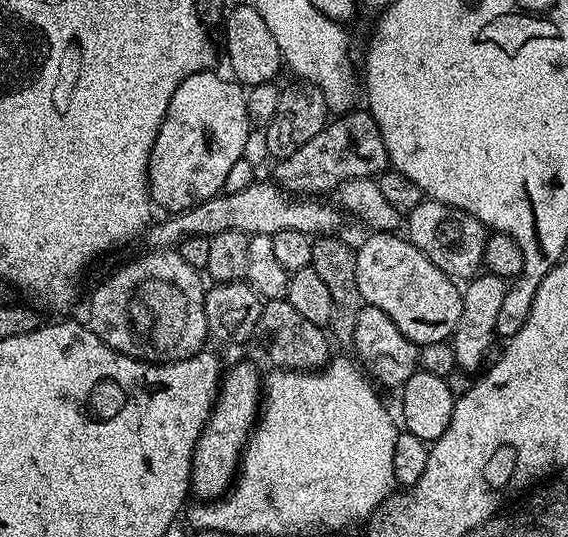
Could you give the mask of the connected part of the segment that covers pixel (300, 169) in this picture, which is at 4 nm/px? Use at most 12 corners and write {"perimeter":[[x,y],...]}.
{"perimeter":[[369,109],[327,121],[272,178],[295,196],[326,196],[387,169]]}

